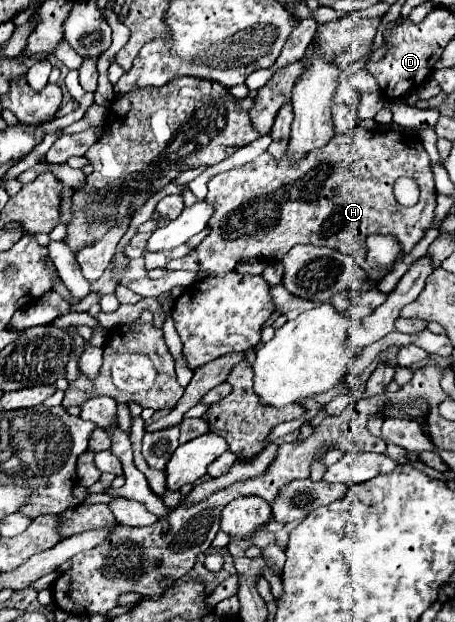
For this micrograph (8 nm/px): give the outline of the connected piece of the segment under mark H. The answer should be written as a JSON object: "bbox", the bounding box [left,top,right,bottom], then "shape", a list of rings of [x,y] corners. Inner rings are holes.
{"bbox":[167,128,437,282],"shape":[[[353,128],[351,134],[341,136],[335,134],[329,144],[323,148],[311,150],[301,160],[291,162],[287,154],[283,158],[273,158],[269,152],[263,152],[257,160],[221,172],[207,182],[207,202],[213,206],[213,216],[209,218],[209,236],[187,256],[173,260],[167,264],[169,270],[209,270],[215,274],[231,272],[237,262],[259,258],[259,260],[283,260],[285,254],[297,244],[313,244],[313,246],[327,246],[339,250],[351,258],[371,276],[373,282],[381,282],[393,268],[371,268],[367,264],[367,236],[369,234],[389,234],[397,240],[401,252],[399,260],[403,260],[415,244],[425,236],[425,232],[433,226],[435,220],[435,206],[437,206],[437,192],[435,182],[431,180],[431,164],[429,154],[423,148],[417,136],[407,136],[395,130],[363,130]],[[399,176],[419,176],[419,202],[411,208],[401,206],[395,200],[393,184]]]}

